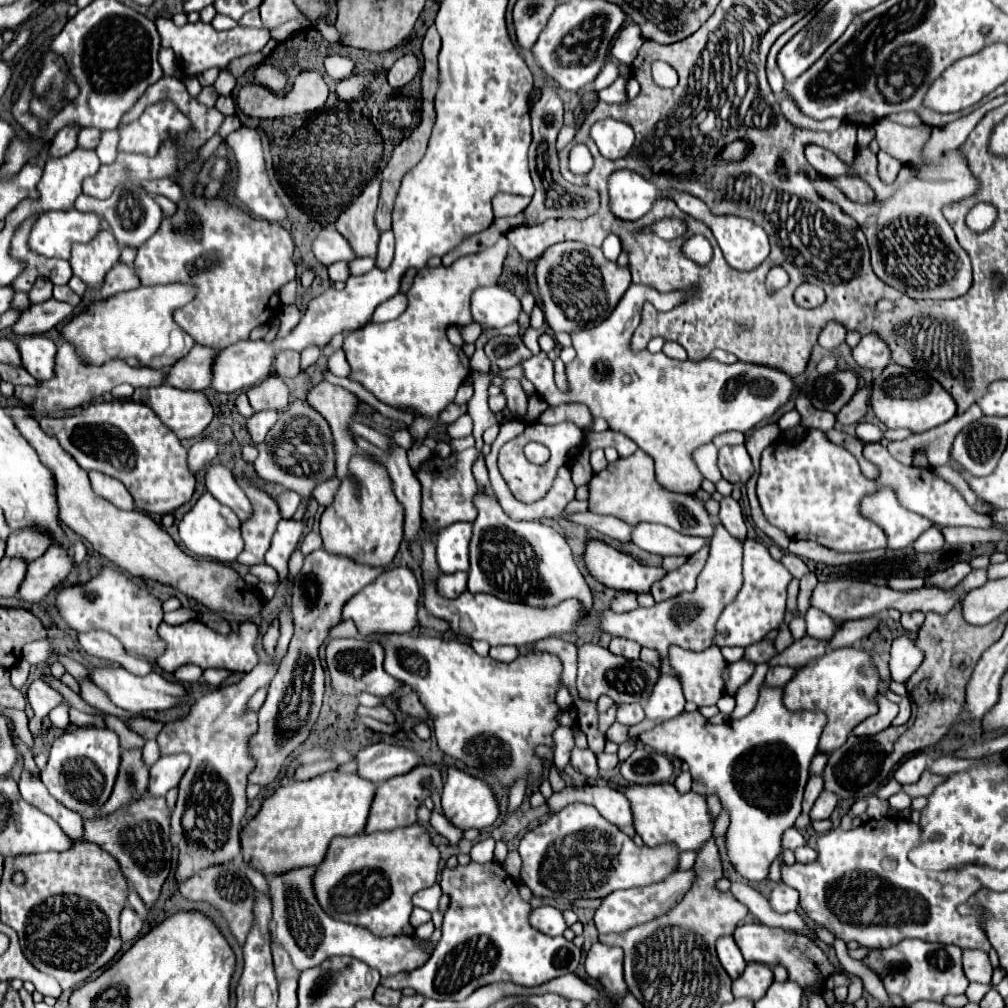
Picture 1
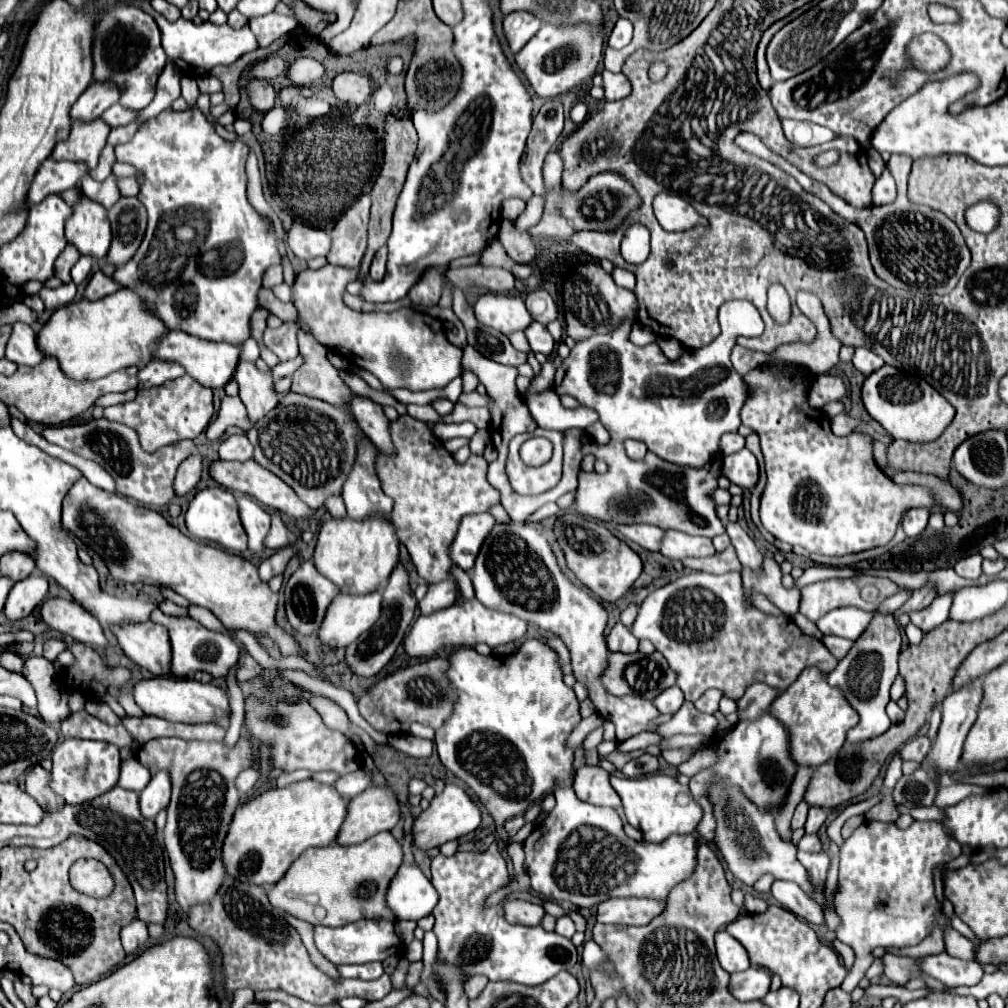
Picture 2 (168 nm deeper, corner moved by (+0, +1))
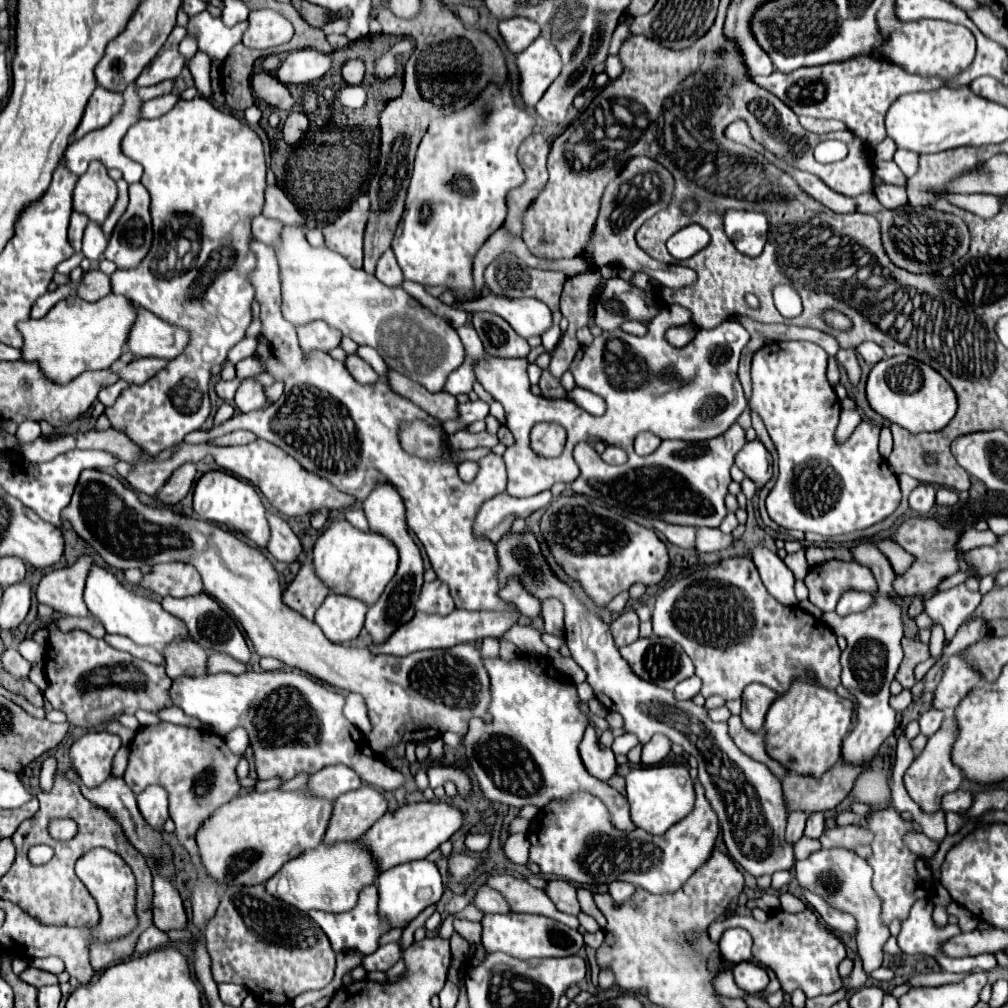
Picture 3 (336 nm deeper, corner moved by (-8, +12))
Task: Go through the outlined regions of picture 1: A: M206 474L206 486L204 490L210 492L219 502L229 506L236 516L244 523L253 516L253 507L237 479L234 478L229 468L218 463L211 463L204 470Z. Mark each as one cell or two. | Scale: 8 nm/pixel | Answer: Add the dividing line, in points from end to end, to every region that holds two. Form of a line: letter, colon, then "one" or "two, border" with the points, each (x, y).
A: one

